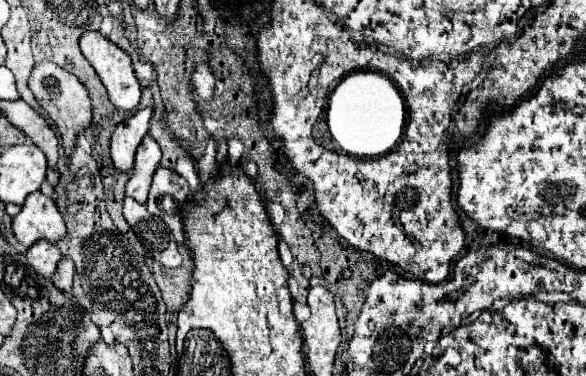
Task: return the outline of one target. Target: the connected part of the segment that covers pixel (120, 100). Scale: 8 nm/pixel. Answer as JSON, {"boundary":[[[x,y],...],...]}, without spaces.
{"boundary":[[[85,32],[81,36],[81,52],[83,56],[89,60],[89,64],[95,68],[97,76],[101,78],[103,86],[107,88],[109,100],[115,108],[119,110],[133,110],[139,104],[141,98],[141,86],[135,78],[133,66],[131,66],[131,58],[127,52],[123,52],[121,48],[117,48],[109,38],[105,38],[101,32]]]}

